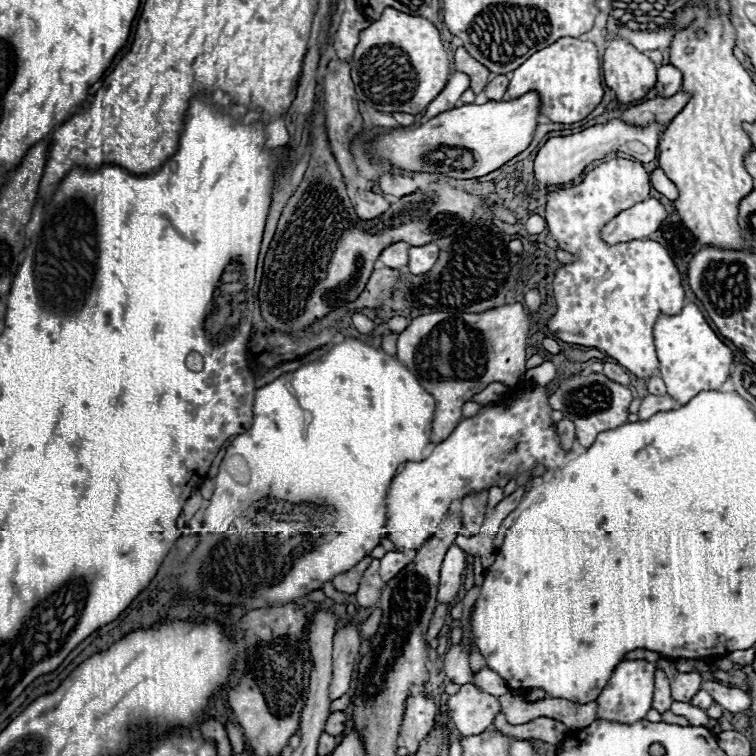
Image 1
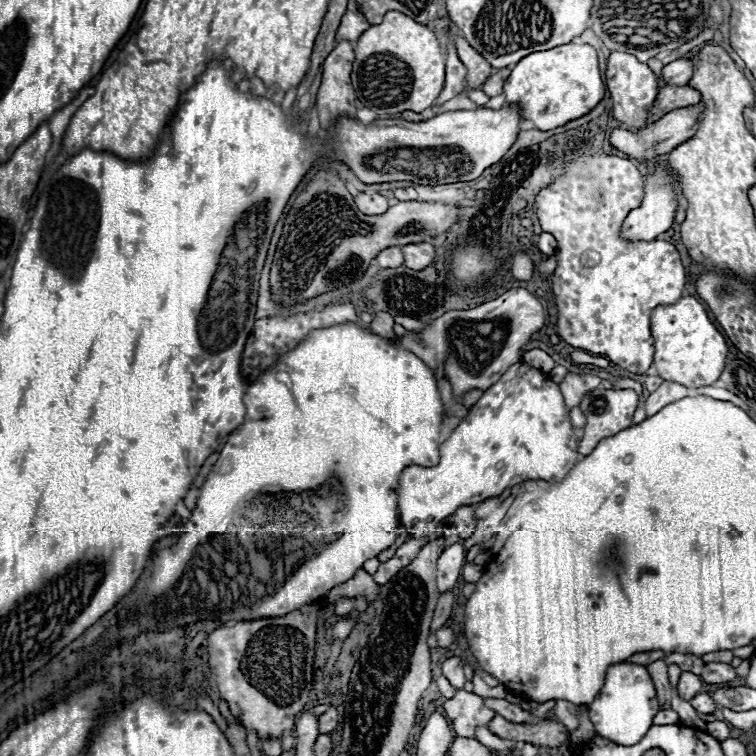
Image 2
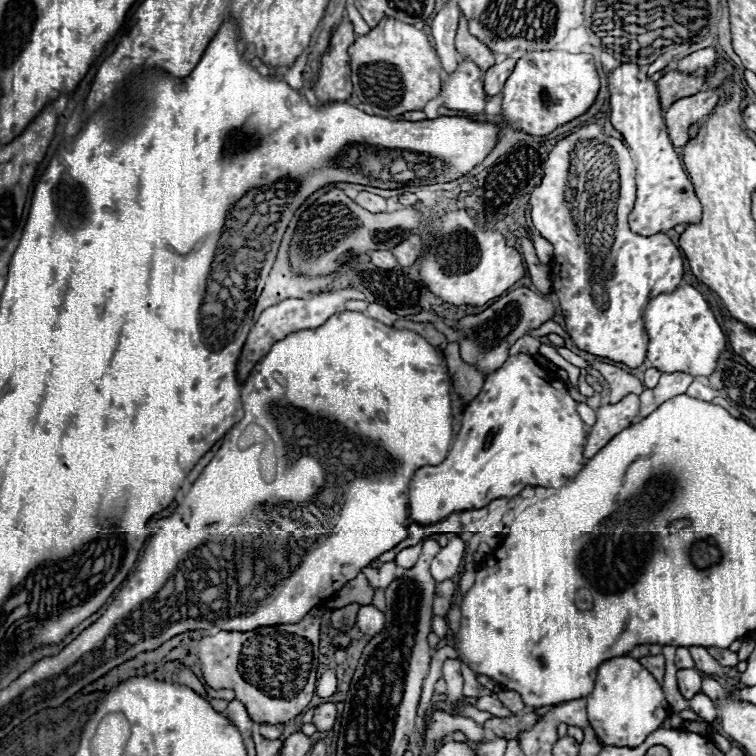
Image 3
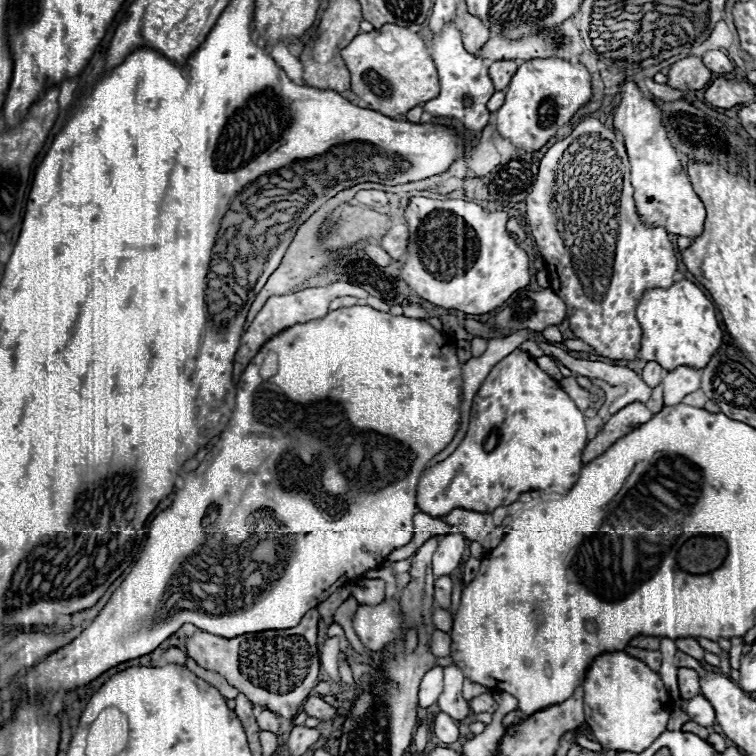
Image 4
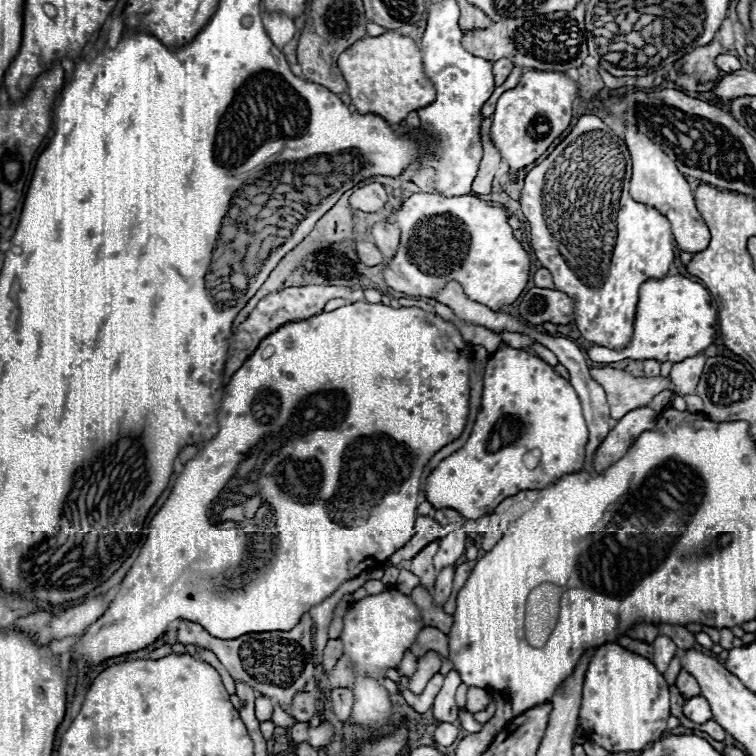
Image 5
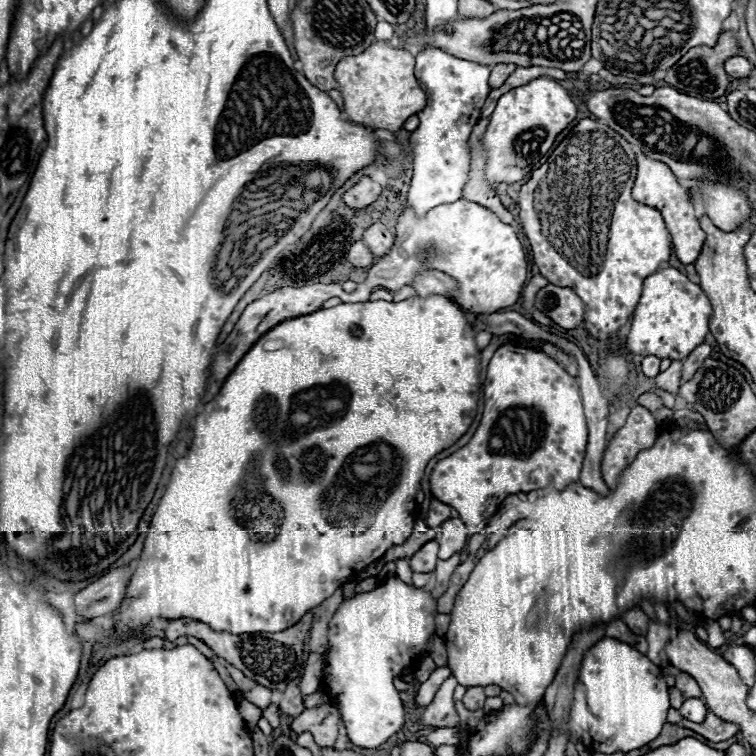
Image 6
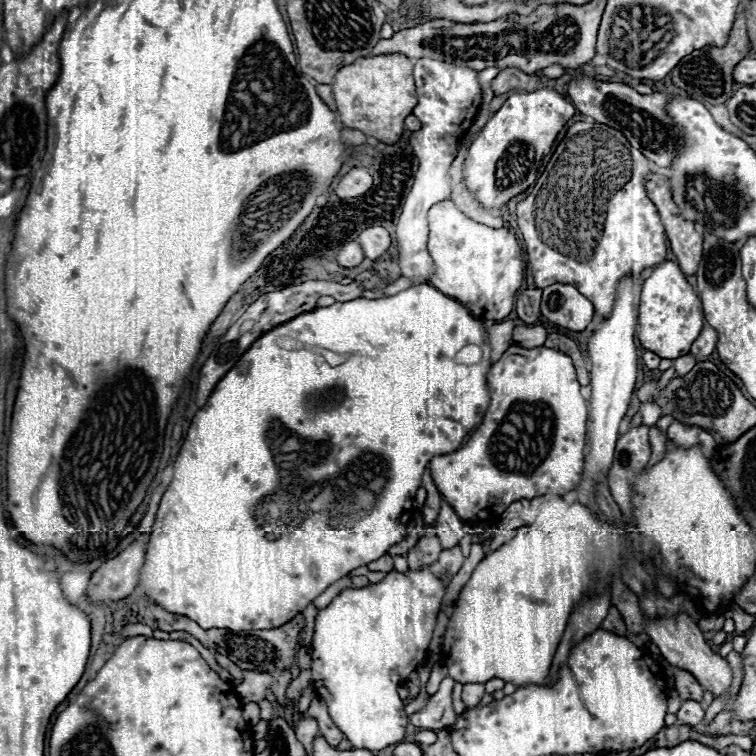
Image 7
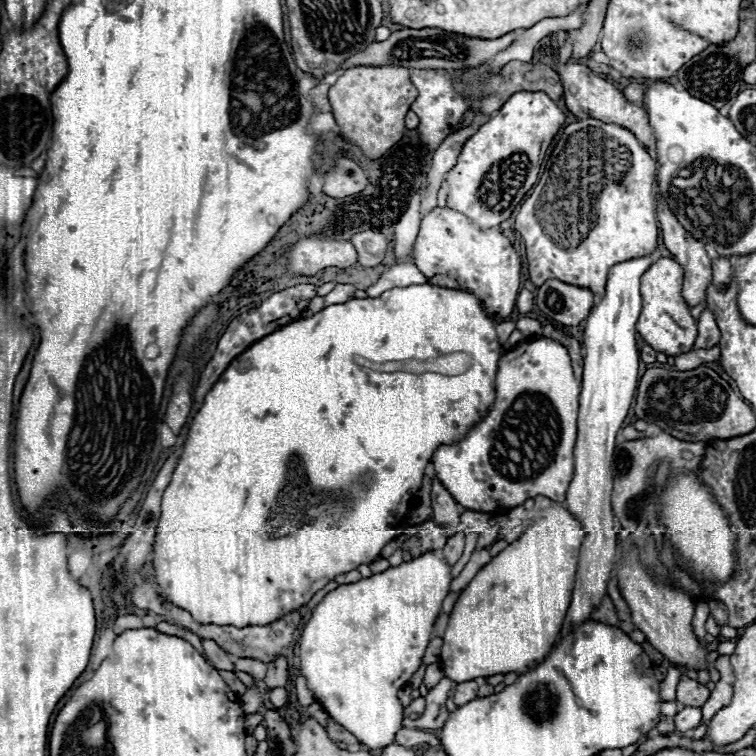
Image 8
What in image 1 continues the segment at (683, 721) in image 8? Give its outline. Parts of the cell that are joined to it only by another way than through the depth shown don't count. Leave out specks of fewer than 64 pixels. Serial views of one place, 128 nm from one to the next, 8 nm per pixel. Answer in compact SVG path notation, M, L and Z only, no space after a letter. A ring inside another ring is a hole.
M700 690L694 698L692 698L692 702L690 702L692 706L696 706L696 708L702 708L702 710L708 710L712 704L714 704L714 700L712 700L712 696L708 696L708 692L704 692L704 690Z

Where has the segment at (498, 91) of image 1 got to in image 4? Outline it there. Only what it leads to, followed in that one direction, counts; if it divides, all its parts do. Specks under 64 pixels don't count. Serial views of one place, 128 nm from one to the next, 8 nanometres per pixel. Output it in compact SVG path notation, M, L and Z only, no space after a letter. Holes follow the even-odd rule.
M514 60L494 62L490 66L490 76L492 76L492 82L494 82L496 90L504 90L510 84L510 80L512 80L512 76L514 76L516 70L518 70L518 64Z

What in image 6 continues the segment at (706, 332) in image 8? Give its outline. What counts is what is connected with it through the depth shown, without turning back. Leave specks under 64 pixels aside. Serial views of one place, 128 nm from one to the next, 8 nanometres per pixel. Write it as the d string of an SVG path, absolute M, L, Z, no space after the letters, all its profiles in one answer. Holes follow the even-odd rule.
M702 342L700 346L696 346L686 358L684 358L684 370L682 370L682 382L692 378L692 372L696 372L696 368L700 368L700 364L710 356L712 346L710 342Z

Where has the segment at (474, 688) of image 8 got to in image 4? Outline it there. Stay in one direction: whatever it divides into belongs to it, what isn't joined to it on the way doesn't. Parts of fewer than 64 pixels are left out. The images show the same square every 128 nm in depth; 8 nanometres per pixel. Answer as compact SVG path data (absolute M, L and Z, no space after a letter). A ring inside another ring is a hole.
M490 692L472 698L468 704L470 704L470 708L472 708L476 714L478 714L478 712L490 712L490 714L492 714L492 712L496 712L496 708L498 708L498 704L494 702L494 698L492 698Z

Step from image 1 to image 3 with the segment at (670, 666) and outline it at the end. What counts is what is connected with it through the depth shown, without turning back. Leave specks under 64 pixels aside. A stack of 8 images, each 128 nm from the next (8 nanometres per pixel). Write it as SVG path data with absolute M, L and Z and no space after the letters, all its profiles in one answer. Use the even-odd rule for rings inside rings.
M696 668L678 670L678 686L686 700L694 698L700 692L700 682L702 682L702 674Z

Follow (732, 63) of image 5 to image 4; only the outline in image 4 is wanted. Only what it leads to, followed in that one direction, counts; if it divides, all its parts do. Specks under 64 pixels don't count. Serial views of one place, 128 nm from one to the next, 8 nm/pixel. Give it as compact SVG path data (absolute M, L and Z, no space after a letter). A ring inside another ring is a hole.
M708 50L708 52L704 52L702 60L704 60L704 64L708 64L708 68L712 68L712 72L718 72L718 74L734 72L732 60L722 50Z

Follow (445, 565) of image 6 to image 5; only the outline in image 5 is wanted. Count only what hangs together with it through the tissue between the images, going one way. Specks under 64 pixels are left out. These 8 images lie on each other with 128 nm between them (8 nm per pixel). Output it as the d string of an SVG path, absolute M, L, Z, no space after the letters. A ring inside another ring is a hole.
M448 566L448 568L442 568L438 572L438 578L436 578L436 584L434 584L434 604L442 606L448 596L450 596L450 590L452 590L452 576L454 576L454 568Z

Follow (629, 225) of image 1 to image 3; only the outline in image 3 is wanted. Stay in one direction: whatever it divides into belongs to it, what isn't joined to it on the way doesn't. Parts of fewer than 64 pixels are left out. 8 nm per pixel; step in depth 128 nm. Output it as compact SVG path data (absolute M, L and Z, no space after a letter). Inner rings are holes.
M622 64L608 76L610 88L610 122L622 134L632 158L636 160L636 206L628 218L636 234L652 236L666 232L678 224L696 224L702 218L702 206L694 194L694 186L682 166L674 144L668 138L656 84L638 70L636 64Z

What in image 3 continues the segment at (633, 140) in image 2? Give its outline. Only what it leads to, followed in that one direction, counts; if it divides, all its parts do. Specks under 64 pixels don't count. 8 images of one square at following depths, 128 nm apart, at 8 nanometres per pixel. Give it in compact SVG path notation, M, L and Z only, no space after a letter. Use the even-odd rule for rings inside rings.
M714 88L714 90L698 92L688 98L680 98L668 108L668 112L664 114L664 120L668 126L670 140L676 148L684 146L690 140L688 124L696 124L696 120L702 120L704 116L708 116L716 108L718 100L720 100L720 92L718 88Z

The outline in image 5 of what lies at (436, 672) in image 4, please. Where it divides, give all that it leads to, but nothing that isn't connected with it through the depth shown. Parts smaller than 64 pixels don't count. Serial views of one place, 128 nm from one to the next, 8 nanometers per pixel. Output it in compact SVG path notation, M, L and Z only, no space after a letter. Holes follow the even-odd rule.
M438 672L438 674L434 674L434 676L430 678L430 682L426 684L426 688L424 688L422 694L412 694L410 690L402 690L402 696L406 698L406 702L408 702L416 712L426 712L426 710L432 708L432 702L434 702L434 698L436 698L438 690L442 688L442 680L444 680L444 676Z

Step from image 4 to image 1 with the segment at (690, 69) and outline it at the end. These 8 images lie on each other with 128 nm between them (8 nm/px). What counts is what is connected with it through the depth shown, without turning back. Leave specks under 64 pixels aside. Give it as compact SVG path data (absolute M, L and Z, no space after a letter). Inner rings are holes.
M678 92L670 98L652 98L646 100L642 104L630 106L624 112L624 120L628 120L628 124L636 124L636 126L648 126L650 122L660 122L660 124L668 124L690 100L690 94L686 92Z

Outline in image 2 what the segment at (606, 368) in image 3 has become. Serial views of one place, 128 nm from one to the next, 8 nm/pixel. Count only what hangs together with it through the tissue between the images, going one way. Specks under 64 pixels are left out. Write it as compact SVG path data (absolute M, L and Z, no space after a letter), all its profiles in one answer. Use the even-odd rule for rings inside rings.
M624 376L616 378L616 380L614 380L614 390L624 390L624 388L632 388L632 390L636 390L638 394L642 394L642 386L640 386L636 380L624 378Z

